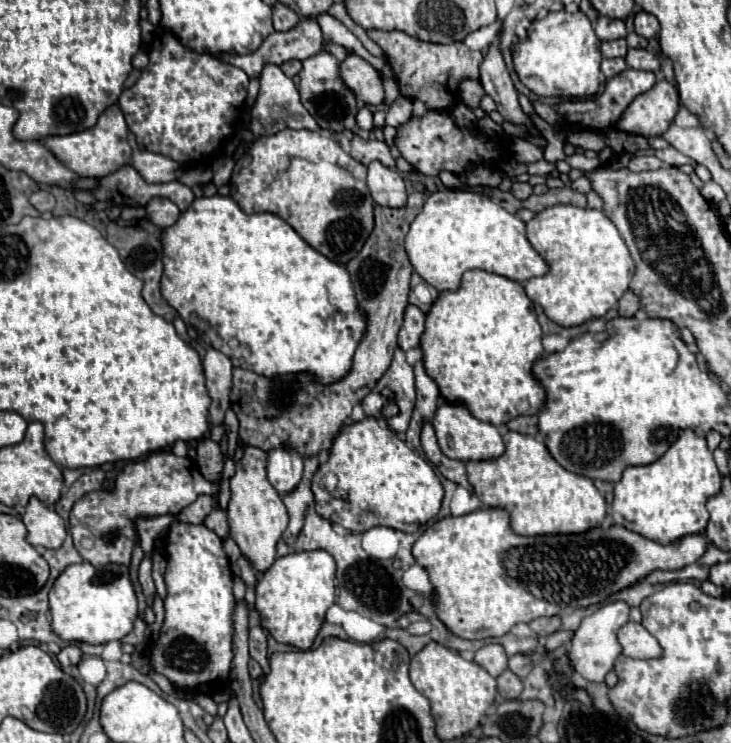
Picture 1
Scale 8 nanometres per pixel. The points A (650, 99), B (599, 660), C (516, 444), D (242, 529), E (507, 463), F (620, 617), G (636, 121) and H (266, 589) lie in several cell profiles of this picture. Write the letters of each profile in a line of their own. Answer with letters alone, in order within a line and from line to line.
A G
B F
C E
D
H

